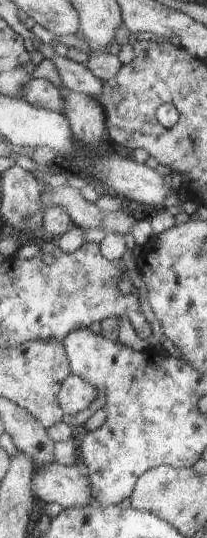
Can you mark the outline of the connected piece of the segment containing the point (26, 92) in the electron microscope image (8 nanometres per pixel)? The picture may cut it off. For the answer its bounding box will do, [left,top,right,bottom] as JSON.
[22,78,66,117]

